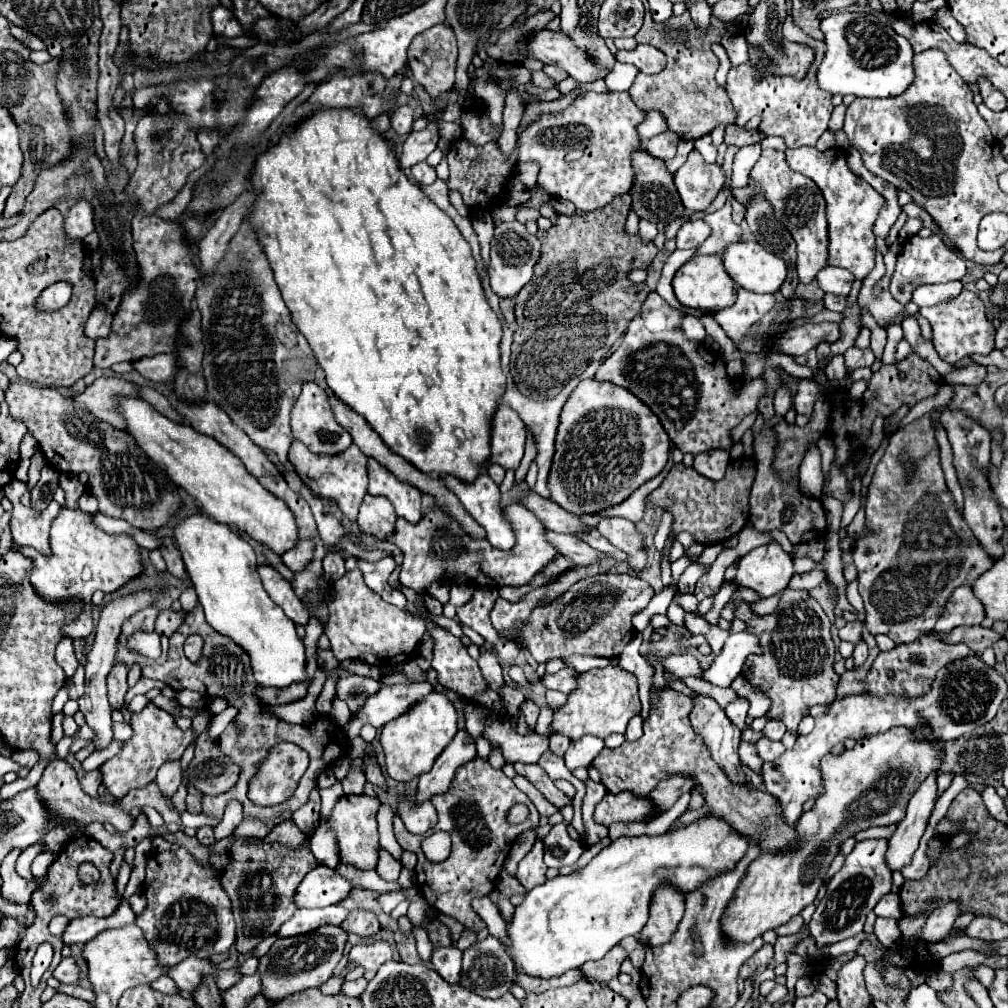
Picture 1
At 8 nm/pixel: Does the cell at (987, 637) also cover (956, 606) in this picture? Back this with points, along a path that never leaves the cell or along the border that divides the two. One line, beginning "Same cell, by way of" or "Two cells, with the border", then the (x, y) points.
Two cells, with the border (934, 630), (939, 633), (948, 633), (949, 631), (952, 631), (955, 627), (960, 627), (963, 625), (971, 626), (981, 624)

